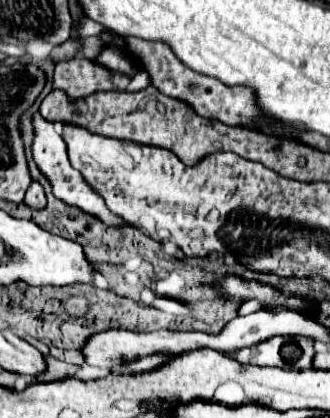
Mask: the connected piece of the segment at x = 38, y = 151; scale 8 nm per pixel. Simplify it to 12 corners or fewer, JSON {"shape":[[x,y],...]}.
{"shape":[[35,115],[33,159],[53,195],[99,217],[129,225],[105,207],[69,165],[55,125]]}

